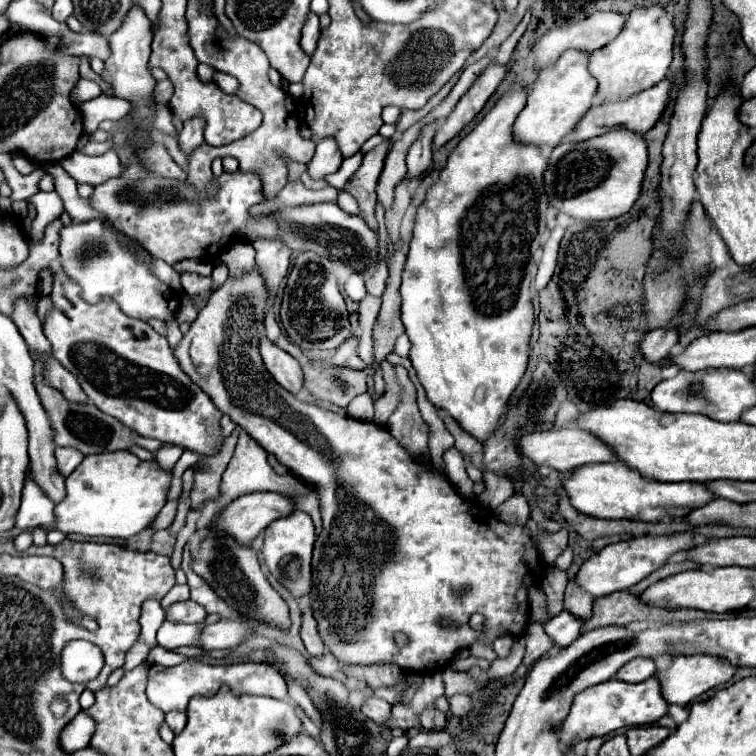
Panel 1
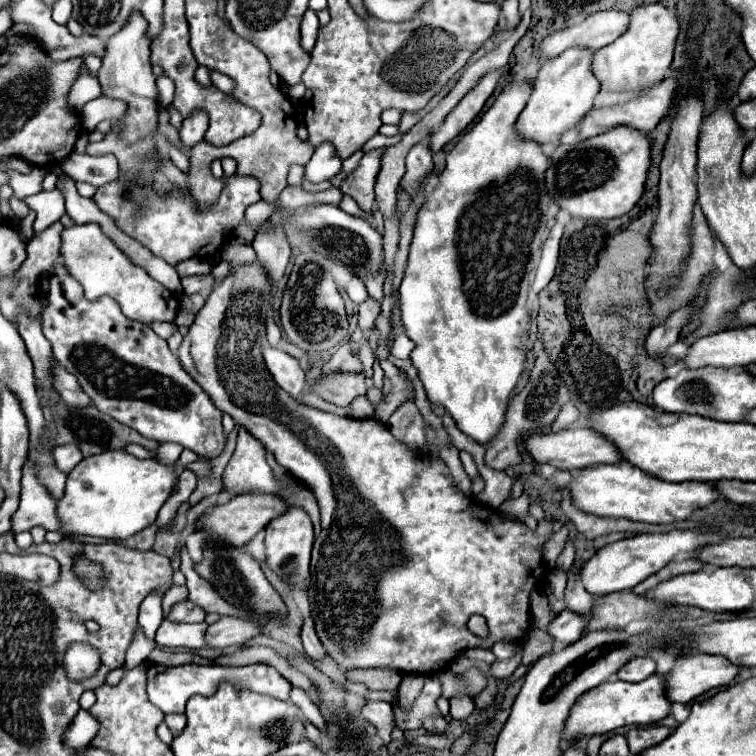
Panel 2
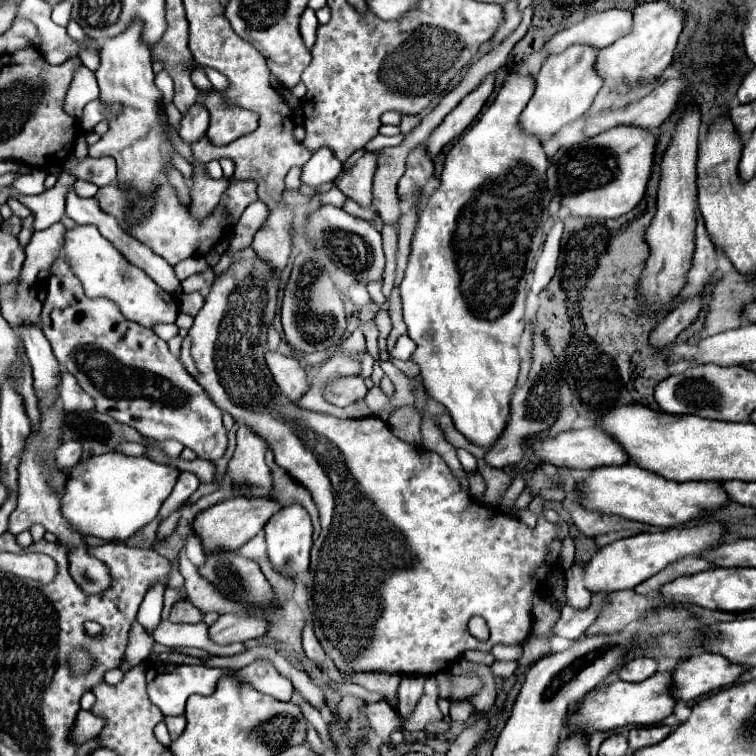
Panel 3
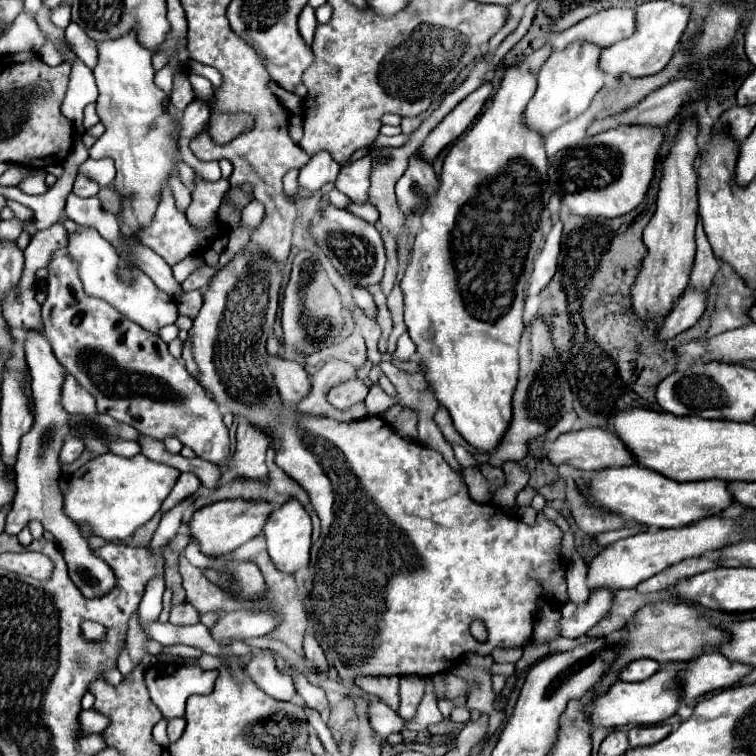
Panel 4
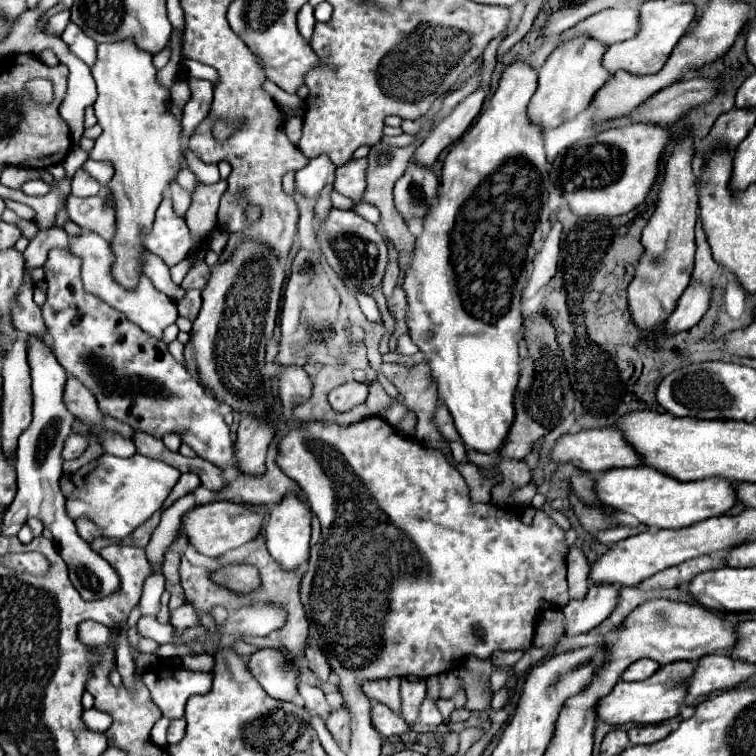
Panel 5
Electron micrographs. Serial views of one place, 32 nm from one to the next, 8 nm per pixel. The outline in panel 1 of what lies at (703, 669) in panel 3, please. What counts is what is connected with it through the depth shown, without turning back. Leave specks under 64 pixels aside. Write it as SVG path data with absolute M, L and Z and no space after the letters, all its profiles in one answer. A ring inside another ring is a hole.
M696 654L696 656L676 656L672 666L664 672L656 672L656 676L660 678L662 684L662 696L666 696L666 700L670 704L690 704L696 696L704 694L706 690L726 684L732 680L732 676L736 674L736 668L720 656L706 656L706 654Z

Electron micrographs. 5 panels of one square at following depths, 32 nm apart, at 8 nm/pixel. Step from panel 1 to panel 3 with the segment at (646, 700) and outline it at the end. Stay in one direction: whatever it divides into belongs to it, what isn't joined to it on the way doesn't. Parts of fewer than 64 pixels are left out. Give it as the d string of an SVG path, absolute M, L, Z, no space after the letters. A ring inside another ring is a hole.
M656 672L648 680L642 682L624 682L624 680L612 680L610 684L602 684L592 690L582 702L576 714L570 718L570 726L582 726L586 732L594 730L614 730L620 726L652 726L660 724L664 718L668 718L674 712L676 698L672 694L672 672Z

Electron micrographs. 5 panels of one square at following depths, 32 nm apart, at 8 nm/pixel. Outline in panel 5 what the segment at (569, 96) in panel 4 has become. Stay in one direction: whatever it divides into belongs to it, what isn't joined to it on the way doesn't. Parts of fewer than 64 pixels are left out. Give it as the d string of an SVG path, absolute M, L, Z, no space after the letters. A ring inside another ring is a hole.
M576 36L572 40L566 40L548 56L544 66L538 70L538 90L534 92L528 106L530 118L538 126L542 126L542 130L556 128L588 108L594 92L602 88L610 76L610 72L602 66L602 56L606 50L608 46L598 40Z

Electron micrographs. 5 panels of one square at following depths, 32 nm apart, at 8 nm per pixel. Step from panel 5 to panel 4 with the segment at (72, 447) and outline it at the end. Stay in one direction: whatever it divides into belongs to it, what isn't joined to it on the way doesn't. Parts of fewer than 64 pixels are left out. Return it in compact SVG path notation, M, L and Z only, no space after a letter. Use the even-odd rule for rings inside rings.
M70 436L70 438L66 438L66 442L60 450L60 460L62 460L62 464L74 462L82 452L84 452L84 440L80 440L78 436Z

